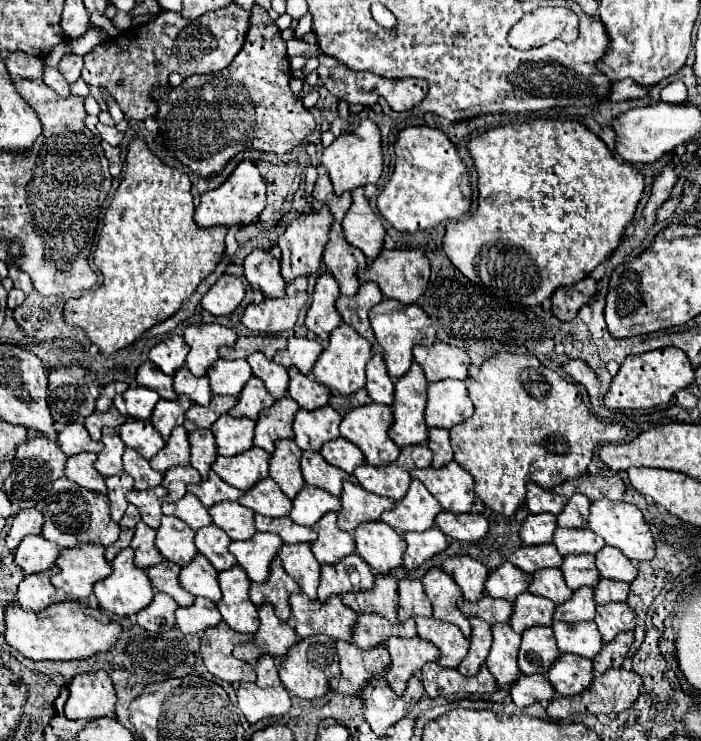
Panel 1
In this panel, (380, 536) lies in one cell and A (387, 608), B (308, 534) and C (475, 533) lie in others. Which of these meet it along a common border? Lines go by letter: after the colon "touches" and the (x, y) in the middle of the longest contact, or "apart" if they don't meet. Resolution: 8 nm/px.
A: touches (382, 573)
B: apart
C: apart

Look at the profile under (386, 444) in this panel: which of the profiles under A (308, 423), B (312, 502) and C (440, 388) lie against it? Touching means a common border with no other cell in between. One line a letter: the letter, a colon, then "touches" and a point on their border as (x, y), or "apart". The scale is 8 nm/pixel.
A: touches (338, 427)
B: apart
C: apart

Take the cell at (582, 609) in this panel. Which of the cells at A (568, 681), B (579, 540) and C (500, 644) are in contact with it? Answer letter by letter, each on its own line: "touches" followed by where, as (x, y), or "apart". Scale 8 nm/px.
A: apart
B: apart
C: apart

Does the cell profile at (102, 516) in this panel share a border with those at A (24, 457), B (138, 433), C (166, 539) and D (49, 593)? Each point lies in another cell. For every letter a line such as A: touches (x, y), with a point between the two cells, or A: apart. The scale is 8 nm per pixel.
A: touches (51, 488)
B: apart
C: apart
D: apart

